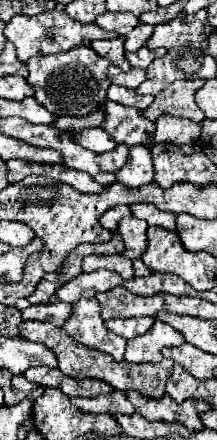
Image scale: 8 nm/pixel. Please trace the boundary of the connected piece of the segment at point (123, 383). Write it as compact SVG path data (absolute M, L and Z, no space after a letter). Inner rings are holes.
M21 322L21 338L27 338L31 342L39 342L39 344L45 344L51 352L55 352L57 360L59 360L59 370L71 378L97 378L97 380L103 380L107 382L111 388L115 390L121 390L121 392L127 392L127 390L137 390L139 394L143 396L149 396L149 398L163 398L165 396L165 384L171 376L171 370L173 370L173 362L163 358L159 364L127 364L125 360L123 362L115 362L111 358L111 354L101 354L93 348L87 348L83 344L77 344L75 340L71 340L63 328L59 326L51 326L49 322Z

